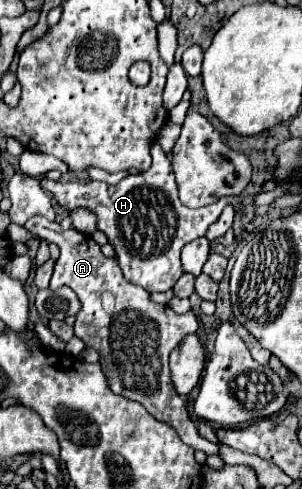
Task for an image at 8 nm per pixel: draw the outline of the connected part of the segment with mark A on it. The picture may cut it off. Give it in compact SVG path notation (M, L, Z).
M34 215L26 221L26 231L60 247L50 289L56 291L58 287L66 285L78 295L82 311L76 317L74 333L86 343L86 347L92 347L100 353L100 365L108 379L108 387L116 395L144 405L152 417L168 423L186 445L200 449L206 455L220 455L220 447L216 443L200 437L196 423L192 423L186 411L186 403L178 393L174 393L168 369L170 351L186 335L198 331L196 315L192 311L178 315L166 305L150 301L150 295L142 287L136 287L124 279L116 259L104 257L92 237L86 237L76 229L64 231L58 223L48 221L44 215Z

